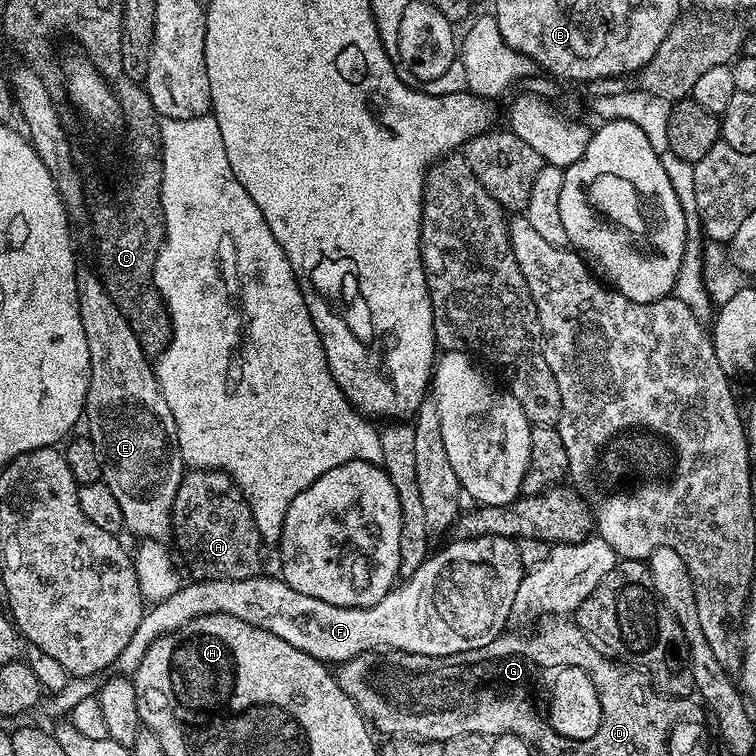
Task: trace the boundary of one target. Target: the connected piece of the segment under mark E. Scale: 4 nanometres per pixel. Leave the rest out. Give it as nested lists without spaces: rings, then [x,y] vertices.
[[[84,267],[77,271],[76,281],[82,330],[86,330],[86,346],[90,346],[90,386],[84,403],[86,424],[88,420],[86,435],[94,442],[94,450],[100,459],[100,479],[110,486],[110,492],[118,498],[118,506],[122,506],[124,528],[132,531],[136,538],[160,542],[163,536],[168,538],[172,535],[172,507],[186,471],[180,447],[176,444],[174,414],[170,414],[170,406],[166,406],[166,398],[162,398],[149,357],[138,342],[130,322],[104,289],[104,281],[93,269],[91,272]]]

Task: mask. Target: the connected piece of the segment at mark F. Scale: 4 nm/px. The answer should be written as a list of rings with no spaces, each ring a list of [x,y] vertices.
[[[479,536],[469,540],[453,539],[451,543],[441,552],[433,551],[428,560],[422,562],[418,570],[414,570],[412,576],[397,583],[386,594],[386,598],[382,598],[382,602],[369,608],[334,606],[330,602],[322,602],[322,598],[300,594],[282,578],[270,578],[267,574],[248,579],[212,579],[185,583],[170,597],[157,601],[151,607],[152,610],[147,609],[143,613],[134,635],[130,637],[126,648],[118,654],[113,671],[119,677],[135,677],[138,667],[158,637],[179,631],[181,626],[196,617],[213,616],[215,613],[230,614],[248,625],[258,626],[328,666],[338,666],[345,660],[353,660],[363,652],[379,652],[390,648],[427,656],[449,656],[466,650],[478,650],[478,646],[494,642],[494,638],[498,638],[509,627],[508,620],[512,616],[514,598],[526,570],[522,566],[515,539],[506,536]]]

